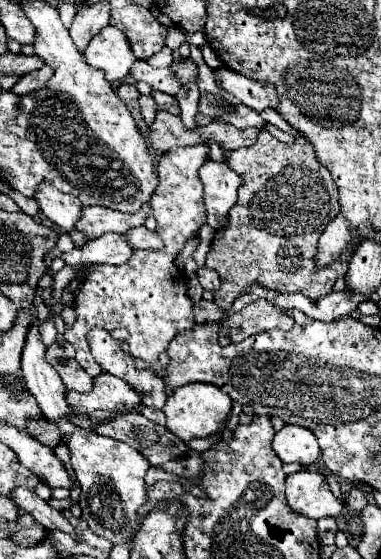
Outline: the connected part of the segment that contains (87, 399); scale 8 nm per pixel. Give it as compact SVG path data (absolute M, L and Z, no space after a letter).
M101 374L95 378L93 390L89 394L77 394L67 390L69 394L69 406L85 412L95 412L95 410L105 410L111 414L117 412L129 412L135 410L143 404L143 394L133 390L125 380L111 376L111 374Z

